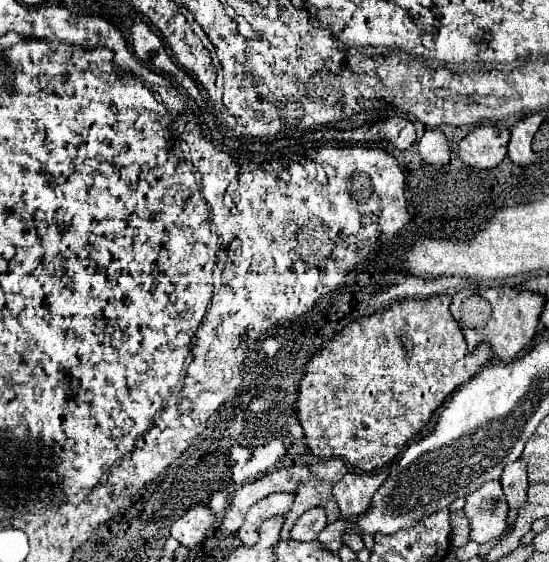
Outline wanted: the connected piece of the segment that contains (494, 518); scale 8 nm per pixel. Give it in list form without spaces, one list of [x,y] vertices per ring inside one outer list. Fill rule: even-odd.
[[[487,482],[477,492],[465,498],[463,512],[471,522],[471,540],[491,540],[505,530],[507,504],[501,496],[501,484]]]

